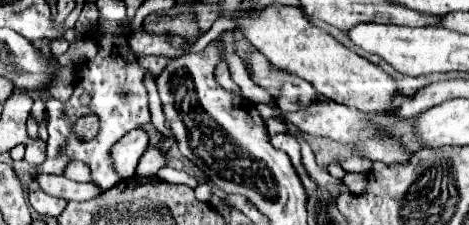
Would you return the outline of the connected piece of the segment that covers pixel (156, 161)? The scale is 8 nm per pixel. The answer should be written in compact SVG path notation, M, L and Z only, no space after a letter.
M149 144L145 154L139 160L137 174L141 174L141 176L157 176L157 172L163 166L167 166L167 156L163 154L163 150L157 144Z

